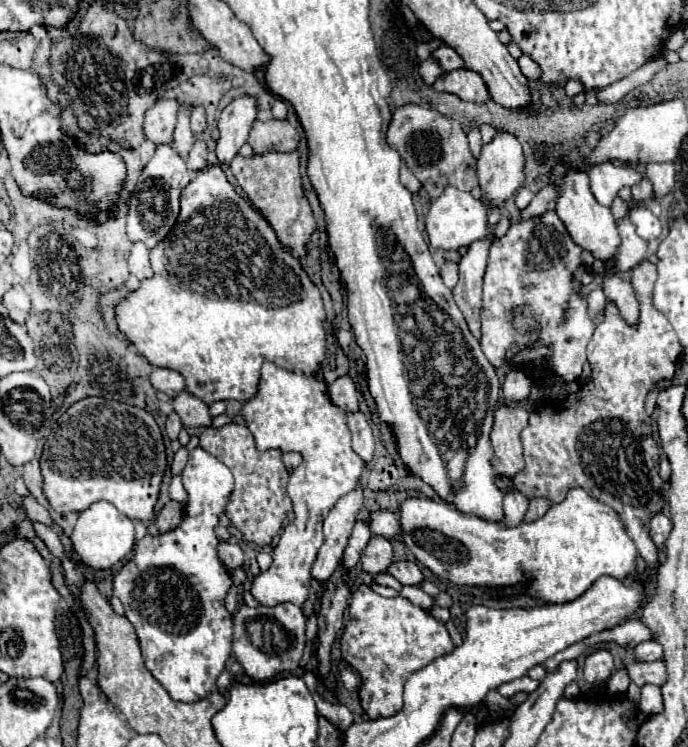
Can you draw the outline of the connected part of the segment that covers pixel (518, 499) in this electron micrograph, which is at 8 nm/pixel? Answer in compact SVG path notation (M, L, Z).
M507 492L505 500L503 500L503 508L505 508L505 526L517 526L523 522L525 512L529 508L529 498L521 492Z

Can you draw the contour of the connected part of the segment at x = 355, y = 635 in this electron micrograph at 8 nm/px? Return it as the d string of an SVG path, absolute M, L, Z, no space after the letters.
M359 586L353 592L351 604L349 604L349 620L347 620L347 624L343 628L343 636L341 636L341 658L361 676L359 700L361 700L365 720L377 720L383 716L397 714L403 706L401 694L403 694L403 686L405 686L407 678L413 672L431 664L435 658L451 654L453 648L455 646L451 642L451 636L449 636L445 624L435 620L427 610L411 604L407 598L403 598L403 596L383 598L383 596L375 594L369 586Z

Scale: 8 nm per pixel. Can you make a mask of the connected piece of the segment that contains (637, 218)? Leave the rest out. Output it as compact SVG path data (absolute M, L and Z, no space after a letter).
M635 208L629 212L629 220L633 222L633 226L637 228L637 234L643 240L655 240L661 236L661 222L657 216L653 216L651 210L647 208Z

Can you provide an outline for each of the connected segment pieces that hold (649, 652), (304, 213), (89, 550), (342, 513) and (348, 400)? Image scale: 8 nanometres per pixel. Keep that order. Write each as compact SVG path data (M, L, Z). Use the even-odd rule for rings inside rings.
M655 640L641 642L635 648L635 658L641 662L653 662L653 660L663 660L663 646Z
M271 152L265 156L235 156L231 162L231 172L237 178L243 192L249 196L253 208L257 208L263 218L275 230L279 242L295 256L305 258L311 244L311 234L315 232L315 218L311 214L311 206L303 196L301 174L299 174L299 156L297 152Z
M99 500L99 502L93 502L87 510L79 512L79 520L69 538L73 542L75 552L81 556L85 564L89 564L95 570L109 570L131 552L135 542L135 526L113 504Z
M357 486L353 492L345 494L325 518L325 524L323 524L325 542L319 548L319 554L311 566L311 580L325 584L335 572L343 556L343 550L347 546L347 540L351 536L355 514L359 512L361 504L363 504L363 490L361 486Z
M339 376L329 386L329 398L339 408L343 408L347 412L357 412L357 390L355 390L355 384L349 376Z

